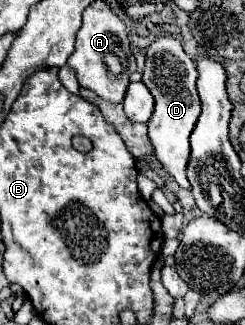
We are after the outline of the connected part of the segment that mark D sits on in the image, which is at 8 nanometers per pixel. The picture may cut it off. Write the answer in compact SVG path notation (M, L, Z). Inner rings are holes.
M162 37L146 49L146 67L142 83L154 95L154 115L148 121L148 139L154 147L154 157L170 173L180 187L190 189L186 176L190 133L200 115L200 99L196 93L198 69L196 63L184 53L182 45L174 37Z

